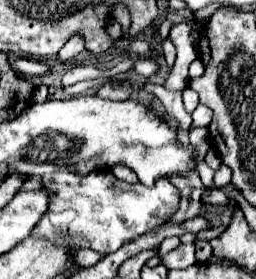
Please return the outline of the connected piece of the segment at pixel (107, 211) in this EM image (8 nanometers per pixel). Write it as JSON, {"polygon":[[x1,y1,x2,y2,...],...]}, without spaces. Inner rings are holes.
{"polygon":[[61,169,45,175,31,175,19,191,37,191,41,187,49,191,49,207,35,225,33,235,59,247,93,249,103,255,167,223,179,209,179,189,167,179,157,181,155,187,145,187,141,183,129,185,119,181,111,171,93,171,87,177,79,177,69,169]]}

